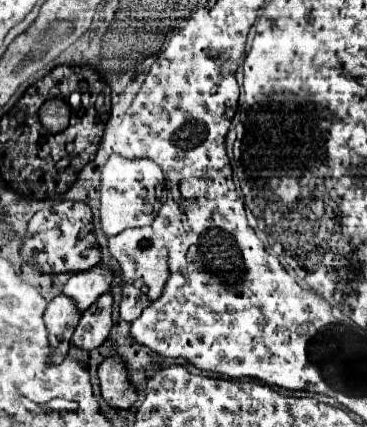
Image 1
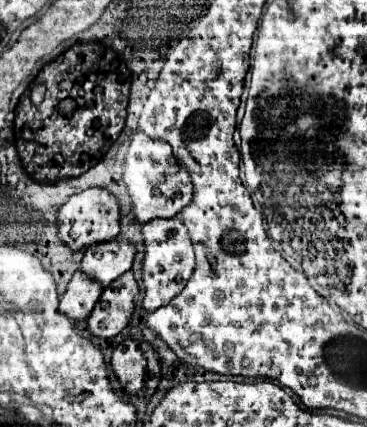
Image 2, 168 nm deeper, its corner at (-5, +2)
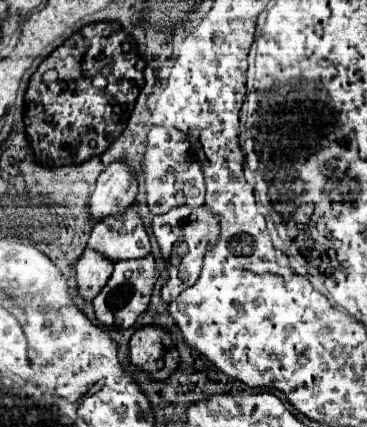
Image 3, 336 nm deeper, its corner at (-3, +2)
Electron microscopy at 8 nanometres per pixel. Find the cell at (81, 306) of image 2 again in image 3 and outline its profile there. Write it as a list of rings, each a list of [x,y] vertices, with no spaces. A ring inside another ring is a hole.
[[[86,248],[82,258],[76,264],[76,274],[78,274],[78,292],[82,298],[92,300],[96,294],[106,286],[110,274],[112,274],[114,264],[106,262],[102,254],[94,254],[94,250]]]

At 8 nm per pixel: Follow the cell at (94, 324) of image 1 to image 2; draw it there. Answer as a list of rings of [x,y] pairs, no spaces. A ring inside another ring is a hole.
[[[132,272],[116,278],[108,288],[104,288],[92,314],[88,316],[88,330],[98,338],[114,338],[120,334],[130,322],[136,294],[138,284]]]

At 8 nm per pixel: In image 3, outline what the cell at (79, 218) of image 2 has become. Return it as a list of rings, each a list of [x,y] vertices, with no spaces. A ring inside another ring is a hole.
[[[112,162],[96,180],[94,194],[90,196],[90,212],[94,220],[110,214],[124,212],[134,202],[138,192],[136,174],[124,162]]]

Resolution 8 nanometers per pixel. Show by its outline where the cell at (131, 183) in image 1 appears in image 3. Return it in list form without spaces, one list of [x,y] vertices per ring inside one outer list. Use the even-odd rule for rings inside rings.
[[[154,126],[148,132],[148,144],[144,154],[144,176],[146,176],[146,196],[148,208],[152,214],[164,214],[178,206],[202,206],[206,196],[204,172],[192,150],[192,144],[186,134],[176,128]]]

